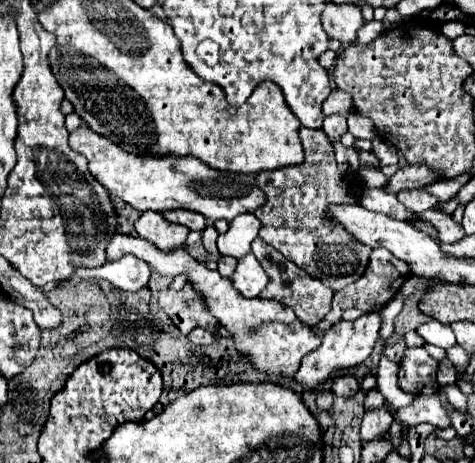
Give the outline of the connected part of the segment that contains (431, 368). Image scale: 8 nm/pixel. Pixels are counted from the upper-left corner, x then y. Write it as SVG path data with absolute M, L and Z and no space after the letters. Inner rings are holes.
M422 347L406 349L400 361L398 383L408 393L420 393L420 389L436 377L438 361L434 361Z

